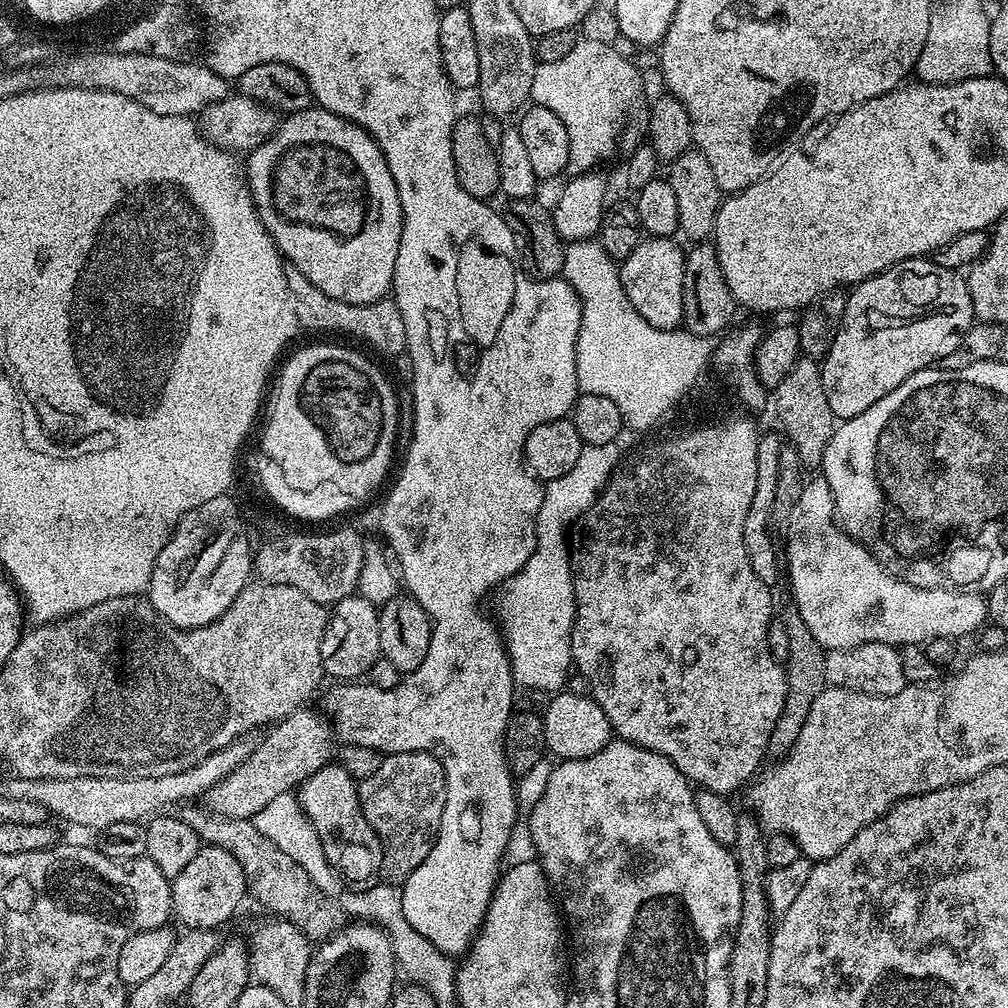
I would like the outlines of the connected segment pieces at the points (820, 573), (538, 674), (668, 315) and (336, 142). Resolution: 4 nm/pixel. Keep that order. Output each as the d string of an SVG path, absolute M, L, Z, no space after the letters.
M816 474L813 480L805 479L798 494L798 502L791 511L788 530L788 546L787 554L789 556L789 568L786 575L786 581L792 586L791 603L795 604L798 614L802 616L802 620L806 622L810 628L810 634L814 634L814 638L818 640L825 650L835 650L838 648L857 648L863 644L870 642L882 642L883 644L891 644L893 646L903 646L906 644L919 644L923 646L928 640L934 638L961 638L960 636L968 636L972 631L983 629L988 620L988 601L979 591L976 590L957 590L955 588L919 588L913 584L907 584L904 580L899 580L896 576L892 576L889 572L884 571L884 567L873 558L852 537L844 533L844 529L840 527L836 519L836 507L834 506L834 498L830 494L830 486L824 481L823 475Z
M618 442L603 446L585 444L569 473L544 484L544 501L536 515L538 543L534 554L522 570L504 581L498 592L498 624L512 664L512 678L517 685L525 684L547 694L555 694L567 685L573 667L572 624L576 620L568 527L572 523L573 527L592 508L592 503L621 461L620 447Z
M667 236L641 239L625 260L619 261L620 281L630 298L630 306L658 330L677 331L684 322L684 258L685 249Z
M311 106L301 112L285 115L279 121L274 135L247 153L246 175L248 189L252 195L252 205L255 206L260 221L264 223L266 230L272 235L272 241L279 248L281 257L287 263L293 264L298 270L302 270L302 274L306 274L306 278L310 278L310 282L314 282L314 286L318 286L318 290L322 290L322 294L351 304L373 304L375 300L383 300L389 295L394 278L394 262L398 258L404 215L400 209L398 186L394 186L390 166L386 166L386 158L382 154L382 150L365 128L359 128L353 120L347 120L333 112L327 112L319 106Z

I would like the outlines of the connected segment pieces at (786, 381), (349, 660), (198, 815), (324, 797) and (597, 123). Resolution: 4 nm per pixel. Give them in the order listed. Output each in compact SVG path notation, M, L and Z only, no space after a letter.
M807 358L796 360L790 374L786 374L782 382L778 382L774 396L776 396L776 416L781 424L779 427L787 443L794 450L798 450L800 460L805 466L819 465L823 461L824 451L834 431L834 417L830 410L830 402L826 402L820 364Z
M353 594L331 605L328 625L322 638L322 666L325 677L333 676L336 682L356 682L367 677L370 666L380 656L380 613L377 605L371 604L364 596Z
M194 806L179 809L180 819L186 822L186 826L190 826L190 830L200 835L205 845L221 848L238 858L247 895L251 899L253 896L262 907L269 908L273 917L288 920L298 926L298 930L302 930L302 934L312 942L323 942L333 932L344 927L346 913L341 908L341 901L318 890L310 874L306 874L306 870L302 870L302 866L298 866L298 862L290 858L290 854L282 854L282 850L278 850L278 846L274 846L274 842L270 842L266 834L258 831L252 820L231 820L203 807L190 807Z
M331 762L318 770L312 777L304 780L304 783L298 788L298 799L322 842L330 866L340 875L345 885L355 891L364 891L381 883L384 851L380 845L378 834L374 834L370 822L366 822L364 817L364 811L360 805L360 790L357 780L346 769L341 768L339 763Z
M580 38L570 54L556 62L537 63L532 83L532 104L546 106L562 118L566 134L570 134L570 158L567 171L572 174L593 171L616 146L616 139L624 128L624 104L632 104L640 96L640 72L619 52L616 44L594 42Z

